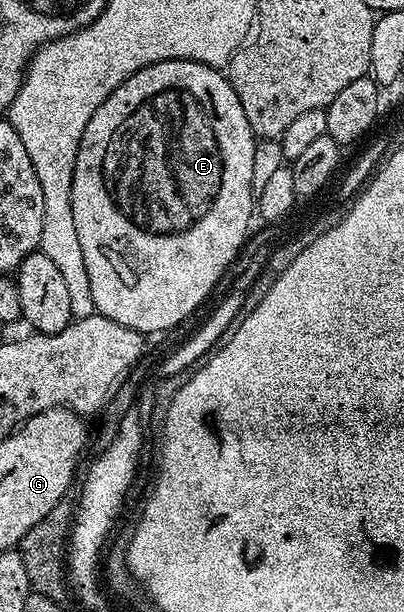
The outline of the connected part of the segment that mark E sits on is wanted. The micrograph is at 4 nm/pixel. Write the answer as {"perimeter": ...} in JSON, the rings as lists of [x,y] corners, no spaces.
{"perimeter":[[[166,59],[154,63],[133,73],[133,77],[117,85],[117,89],[105,97],[97,113],[89,117],[89,125],[85,125],[85,133],[77,149],[71,190],[77,241],[81,241],[81,254],[85,257],[85,269],[89,273],[89,290],[93,292],[93,305],[98,314],[109,317],[109,321],[117,321],[117,325],[125,325],[151,337],[154,331],[167,331],[185,322],[207,298],[212,298],[217,281],[221,281],[225,269],[240,258],[239,250],[251,227],[251,215],[253,219],[257,211],[257,196],[253,191],[253,153],[256,144],[257,136],[251,131],[245,109],[241,109],[241,101],[237,101],[237,93],[233,93],[233,85],[229,85],[226,74],[204,63],[194,63],[191,59]]]}

